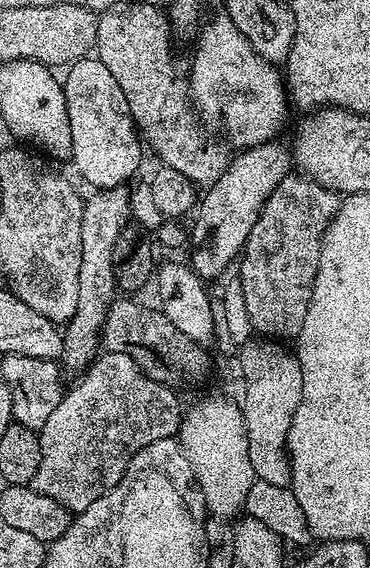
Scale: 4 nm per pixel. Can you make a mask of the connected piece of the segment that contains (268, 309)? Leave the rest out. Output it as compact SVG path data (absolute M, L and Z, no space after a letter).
M289 174L264 203L264 209L260 212L258 222L254 222L254 230L250 230L248 241L245 242L238 260L238 277L245 299L245 314L253 333L279 342L292 342L299 337L306 310L310 306L316 271L320 265L320 243L324 241L324 231L335 218L340 202L341 197L337 193L322 187L316 180L309 180L303 174Z

